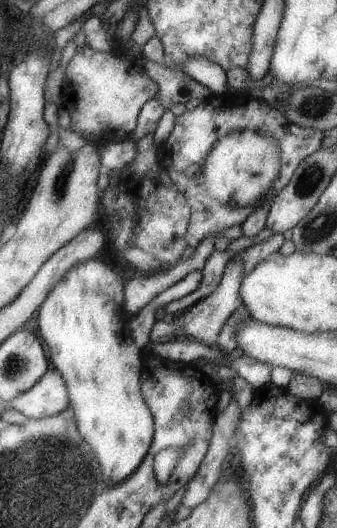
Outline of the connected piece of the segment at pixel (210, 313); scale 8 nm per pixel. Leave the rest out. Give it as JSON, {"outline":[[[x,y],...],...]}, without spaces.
{"outline":[[[229,261],[217,289],[181,311],[181,329],[185,329],[189,339],[208,346],[217,345],[221,326],[240,307],[238,289],[241,280],[241,264]]]}

